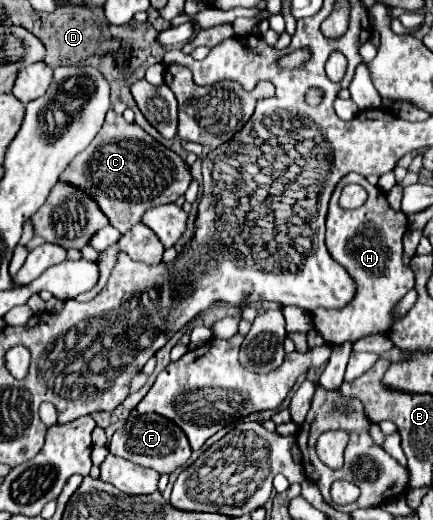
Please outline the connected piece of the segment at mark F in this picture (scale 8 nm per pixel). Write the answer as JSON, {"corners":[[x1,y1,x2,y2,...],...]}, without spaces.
{"corners":[[154,412,130,418,120,430,114,432,108,450,120,458,126,458,144,468,152,468,160,474,172,474,176,468,184,466,192,454,188,438,184,436,182,428,176,426,172,420]]}

